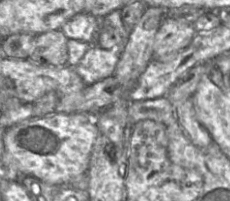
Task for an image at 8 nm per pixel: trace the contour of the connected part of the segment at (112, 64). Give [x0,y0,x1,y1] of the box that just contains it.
[74,39,126,86]

